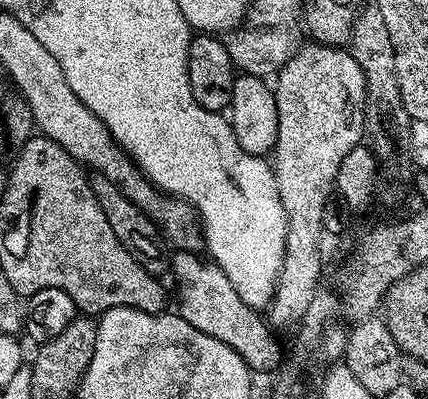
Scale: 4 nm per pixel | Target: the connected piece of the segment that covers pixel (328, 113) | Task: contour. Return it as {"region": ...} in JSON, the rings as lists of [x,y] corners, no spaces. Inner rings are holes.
{"region":[[[308,43],[302,49],[294,48],[290,52],[288,59],[285,60],[281,67],[281,72],[275,77],[275,92],[277,94],[277,106],[279,107],[279,135],[277,142],[271,154],[271,164],[273,167],[273,174],[277,180],[279,187],[279,199],[283,199],[283,211],[287,215],[287,243],[285,244],[285,254],[283,255],[283,267],[277,276],[277,286],[273,292],[273,298],[267,306],[267,321],[274,330],[285,329],[288,325],[296,326],[300,322],[301,317],[307,311],[307,307],[311,307],[313,296],[319,291],[317,279],[321,275],[321,237],[323,238],[323,230],[321,228],[321,220],[325,214],[325,206],[330,204],[332,194],[335,189],[335,182],[337,180],[337,172],[343,163],[345,156],[358,148],[362,144],[361,136],[367,133],[366,118],[365,118],[365,76],[359,67],[359,63],[353,58],[352,52],[348,48],[338,47],[335,45],[325,45],[320,43]]]}

